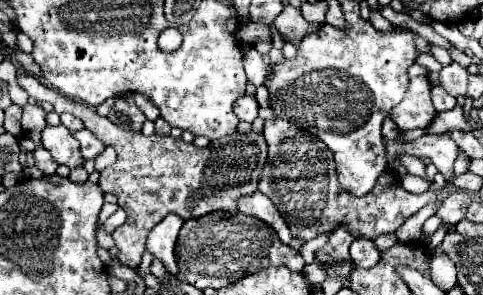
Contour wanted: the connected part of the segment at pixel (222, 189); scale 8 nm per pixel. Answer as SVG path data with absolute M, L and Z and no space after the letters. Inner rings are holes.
M20 74L18 84L38 102L50 102L58 114L72 112L84 122L84 126L96 134L100 142L112 146L118 154L116 162L100 172L98 186L104 192L112 192L118 198L120 208L126 210L128 220L112 232L116 246L120 248L118 260L130 268L138 268L144 254L144 242L148 232L166 216L178 214L184 220L200 218L208 212L238 212L236 200L250 196L258 190L260 172L268 154L268 146L262 132L246 132L224 136L218 142L210 142L206 148L186 144L182 138L172 136L144 136L142 132L128 132L114 126L108 118L100 116L96 108L74 102L68 96L40 84L30 74Z

